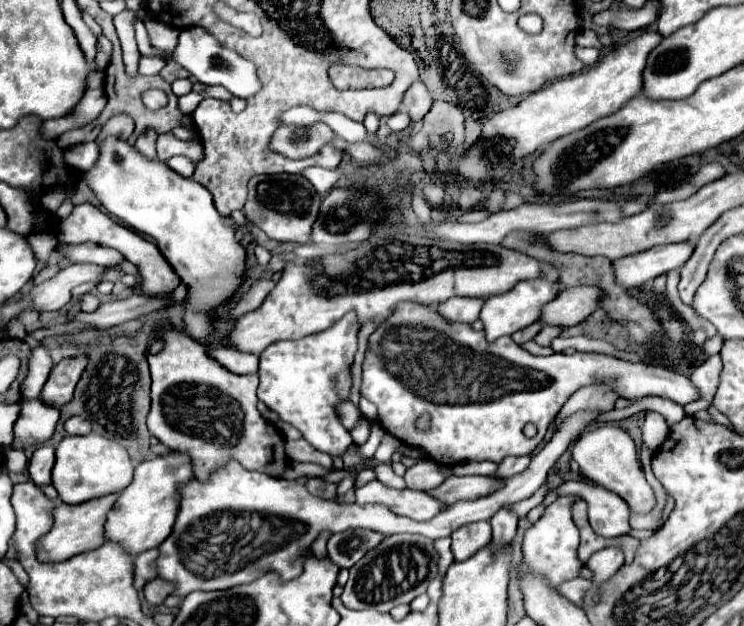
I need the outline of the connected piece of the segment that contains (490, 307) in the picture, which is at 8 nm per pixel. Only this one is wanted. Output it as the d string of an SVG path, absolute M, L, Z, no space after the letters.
M543 264L543 272L545 272L545 276L539 278L539 280L519 282L513 290L485 300L481 314L479 314L479 320L483 322L483 332L485 332L487 342L497 340L499 336L509 336L509 334L533 324L533 322L537 322L537 314L541 312L541 306L545 306L545 302L553 300L559 294L559 286L557 286L559 274L557 274L557 270L551 264Z

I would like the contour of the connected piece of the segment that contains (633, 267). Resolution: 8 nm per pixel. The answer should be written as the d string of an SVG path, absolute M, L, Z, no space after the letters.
M679 242L679 244L667 244L667 246L661 244L645 252L617 258L611 264L615 272L615 280L627 290L639 288L669 270L681 268L689 260L693 246L695 242Z

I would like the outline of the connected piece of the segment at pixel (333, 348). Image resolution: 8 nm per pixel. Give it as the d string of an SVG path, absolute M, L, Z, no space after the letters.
M345 314L345 318L323 332L305 336L301 340L275 342L259 356L259 400L277 412L283 422L295 426L313 448L333 458L343 456L353 444L351 434L341 424L335 408L339 402L345 402L349 398L349 368L357 352L357 332L359 326L355 314Z

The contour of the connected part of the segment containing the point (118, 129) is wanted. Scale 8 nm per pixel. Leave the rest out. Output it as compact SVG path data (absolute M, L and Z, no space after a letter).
M119 114L117 118L111 118L105 126L103 126L103 130L99 132L99 136L97 136L97 144L101 144L105 138L109 138L109 136L117 136L119 140L127 140L129 136L131 136L131 132L133 132L133 120L129 118L129 116L125 116L125 114Z

